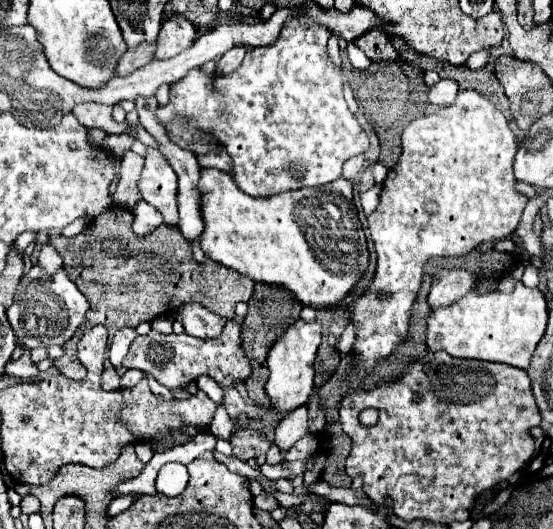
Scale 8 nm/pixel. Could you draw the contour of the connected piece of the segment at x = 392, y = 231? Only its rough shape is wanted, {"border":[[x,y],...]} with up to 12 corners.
{"border":[[475,90],[413,120],[367,216],[353,352],[407,338],[423,264],[511,236],[529,202]]}

